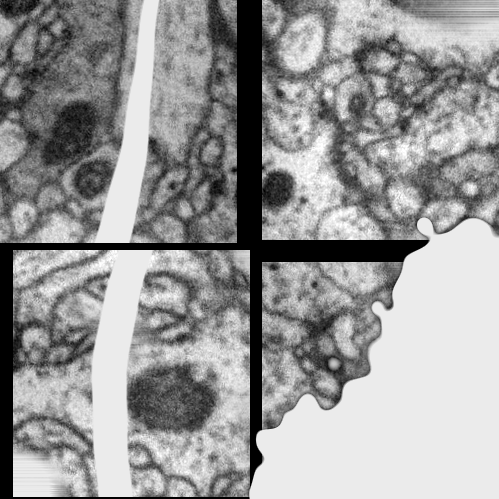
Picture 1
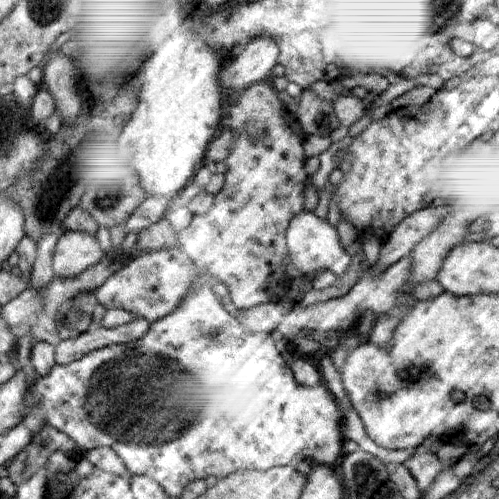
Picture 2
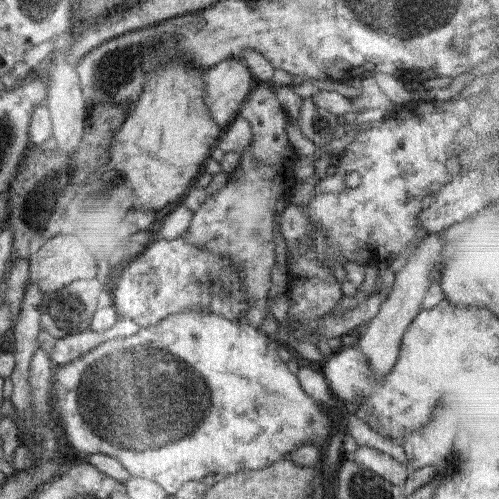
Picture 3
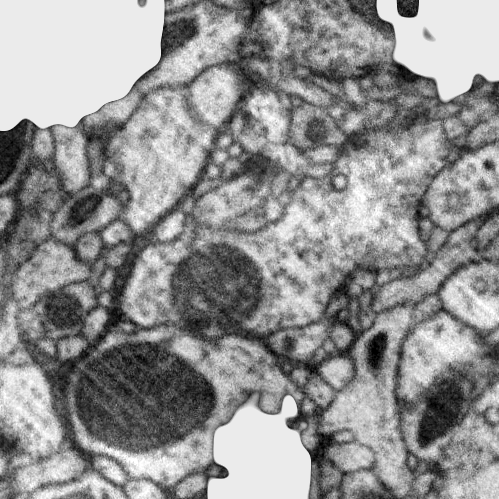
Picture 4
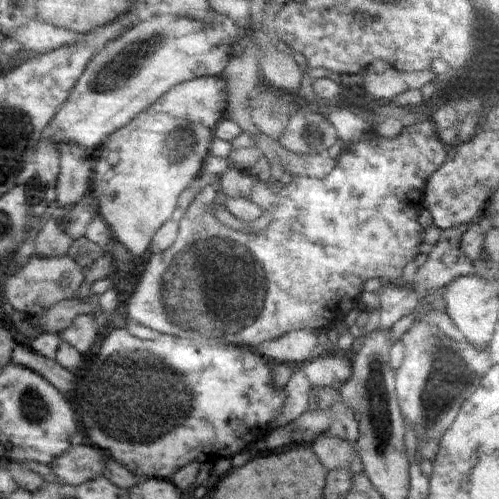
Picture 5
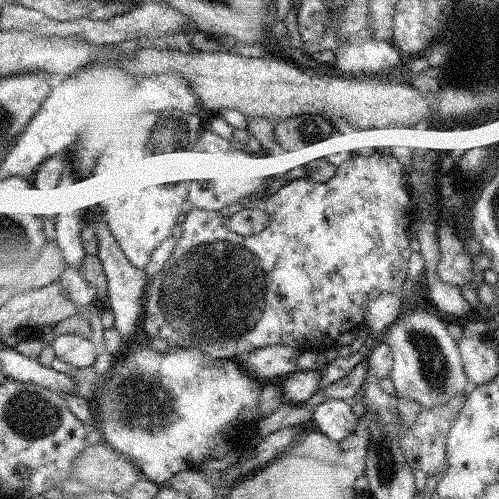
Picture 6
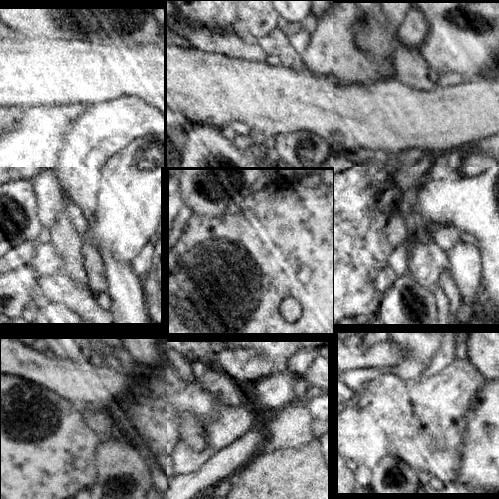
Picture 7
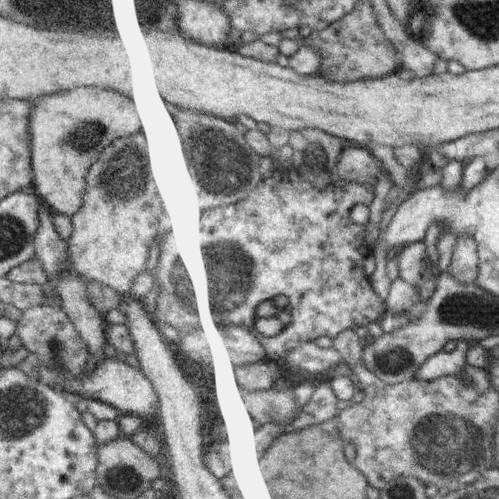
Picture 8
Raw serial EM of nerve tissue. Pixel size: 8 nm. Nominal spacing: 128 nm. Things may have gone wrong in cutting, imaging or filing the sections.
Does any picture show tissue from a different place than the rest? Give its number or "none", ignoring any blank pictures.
none

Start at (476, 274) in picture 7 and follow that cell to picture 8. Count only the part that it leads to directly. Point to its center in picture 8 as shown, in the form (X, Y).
(463, 267)

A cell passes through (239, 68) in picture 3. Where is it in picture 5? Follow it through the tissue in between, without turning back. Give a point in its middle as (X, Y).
(202, 101)

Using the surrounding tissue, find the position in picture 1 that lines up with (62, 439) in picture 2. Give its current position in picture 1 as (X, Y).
(58, 435)

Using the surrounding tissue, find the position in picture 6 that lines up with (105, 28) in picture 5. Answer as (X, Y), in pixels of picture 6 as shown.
(103, 17)

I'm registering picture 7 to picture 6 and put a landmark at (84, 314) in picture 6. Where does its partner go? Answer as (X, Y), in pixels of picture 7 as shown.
(76, 289)

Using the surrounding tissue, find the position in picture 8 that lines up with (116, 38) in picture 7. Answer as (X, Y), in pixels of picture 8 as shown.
(109, 32)

